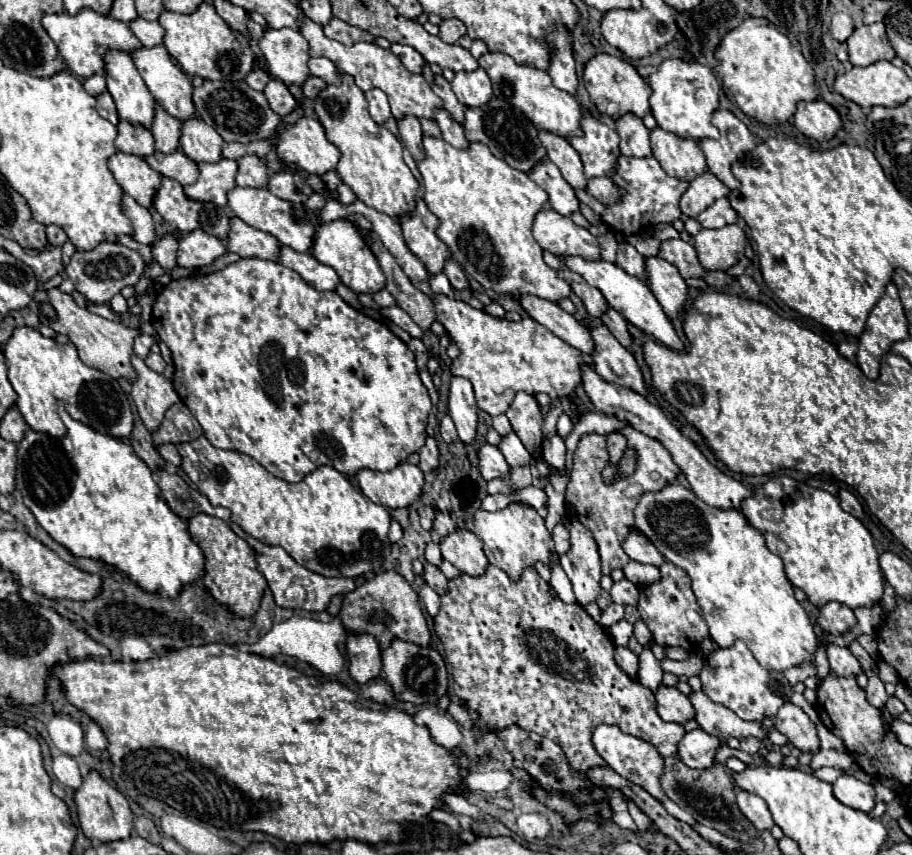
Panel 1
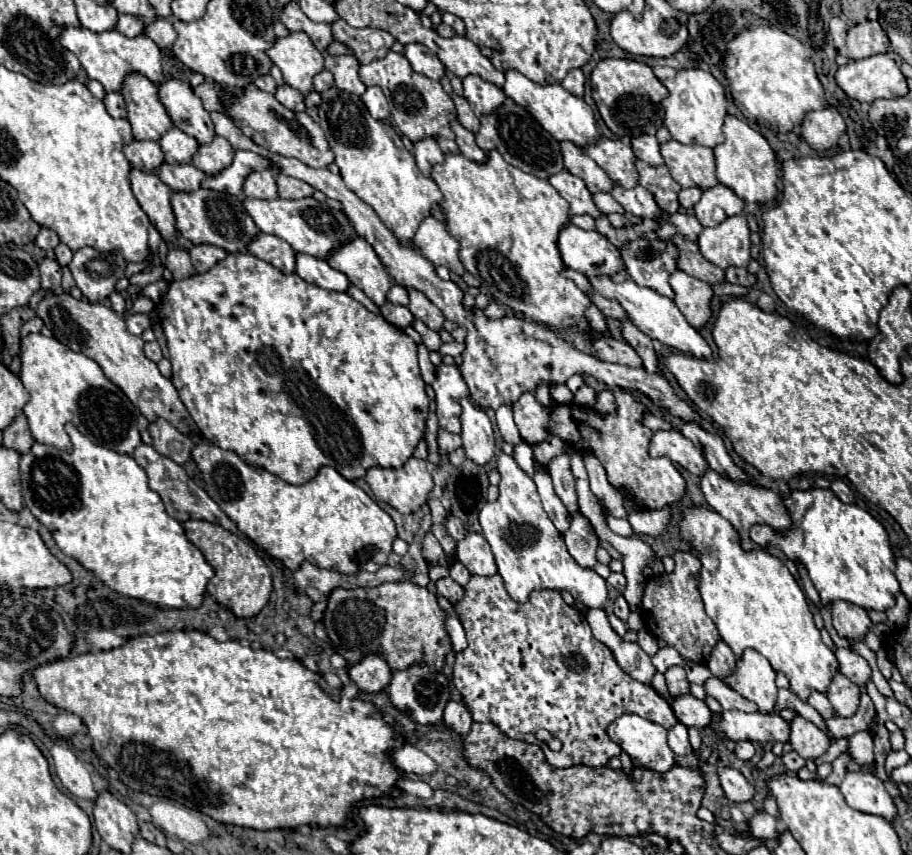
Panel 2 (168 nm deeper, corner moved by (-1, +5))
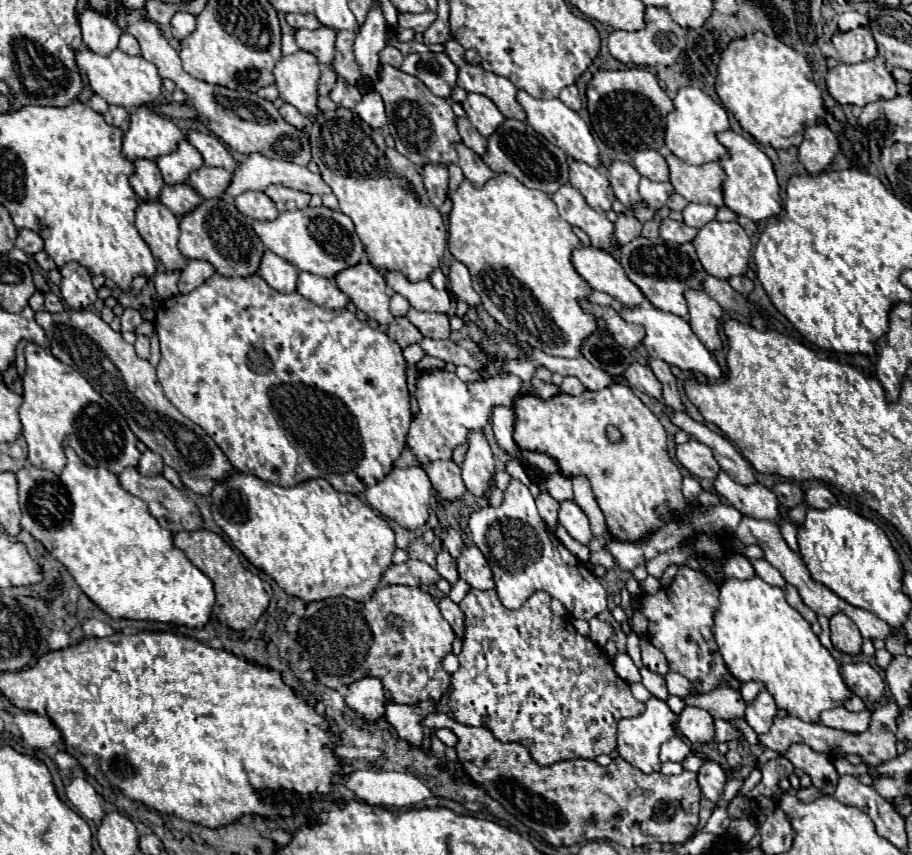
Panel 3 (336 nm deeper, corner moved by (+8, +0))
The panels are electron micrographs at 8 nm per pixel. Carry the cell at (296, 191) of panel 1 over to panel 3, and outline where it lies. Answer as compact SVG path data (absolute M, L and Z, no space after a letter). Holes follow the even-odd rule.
M268 186L264 190L266 196L270 196L270 200L276 204L276 208L280 212L286 212L286 210L302 210L302 208L308 208L310 204L310 194L306 192L298 192L298 190L292 190L292 188L286 188L286 186Z

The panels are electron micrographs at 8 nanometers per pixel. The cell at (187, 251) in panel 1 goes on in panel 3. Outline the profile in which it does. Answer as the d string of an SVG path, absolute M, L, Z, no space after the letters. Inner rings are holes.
M190 260L188 266L182 270L180 274L180 282L178 282L178 290L180 294L188 294L194 288L198 288L200 284L204 284L210 276L214 274L212 264L204 262L204 260Z

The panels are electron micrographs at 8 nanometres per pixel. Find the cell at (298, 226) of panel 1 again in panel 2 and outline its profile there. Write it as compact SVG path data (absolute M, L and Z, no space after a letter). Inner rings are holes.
M245 197L243 207L253 217L259 231L277 235L277 237L285 239L297 253L307 253L307 255L313 255L319 259L321 257L325 259L329 255L329 251L333 251L333 247L337 247L357 235L341 211L333 211L327 205L315 201L313 197L305 197L305 199L281 199L281 197L249 199L249 197Z

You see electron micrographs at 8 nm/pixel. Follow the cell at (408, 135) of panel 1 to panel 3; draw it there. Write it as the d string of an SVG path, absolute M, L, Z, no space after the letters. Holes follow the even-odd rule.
M428 164L424 166L424 186L428 190L428 196L436 208L440 208L446 200L448 190L448 168Z

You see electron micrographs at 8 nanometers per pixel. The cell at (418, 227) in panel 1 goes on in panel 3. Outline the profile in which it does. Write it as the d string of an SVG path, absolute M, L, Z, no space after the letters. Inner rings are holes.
M454 262L452 266L450 266L450 276L448 276L448 280L450 280L450 290L460 298L460 300L464 300L468 306L480 306L482 302L480 302L480 296L474 292L474 288L472 288L472 280L470 280L470 272L468 272L468 268L462 264L462 262Z

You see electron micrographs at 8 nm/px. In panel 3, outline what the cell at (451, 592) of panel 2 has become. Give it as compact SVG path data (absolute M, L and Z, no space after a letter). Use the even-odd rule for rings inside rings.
M442 598L440 602L438 602L438 606L440 606L440 612L442 612L442 616L448 620L448 624L452 626L452 630L454 630L454 634L458 636L458 638L462 638L464 636L464 630L466 630L466 624L464 624L464 612L458 608L458 604L454 604L450 598Z

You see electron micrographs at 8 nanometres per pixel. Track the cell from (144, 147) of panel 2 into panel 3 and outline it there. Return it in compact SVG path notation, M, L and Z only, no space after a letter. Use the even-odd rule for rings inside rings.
M136 160L134 162L136 172L130 178L132 190L138 194L138 198L146 202L158 202L162 188L166 186L156 162L152 160Z

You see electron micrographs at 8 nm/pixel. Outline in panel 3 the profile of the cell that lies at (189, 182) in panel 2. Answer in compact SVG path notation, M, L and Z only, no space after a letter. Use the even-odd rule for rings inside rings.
M176 184L176 186L164 186L160 202L172 214L176 214L176 218L182 218L184 214L192 212L202 202L202 198L188 184Z

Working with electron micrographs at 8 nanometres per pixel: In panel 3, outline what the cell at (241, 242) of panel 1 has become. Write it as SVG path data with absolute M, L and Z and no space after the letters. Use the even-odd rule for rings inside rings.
M266 250L264 260L260 262L260 272L258 272L270 288L290 294L296 292L296 280L298 280L298 270L294 272L294 266L286 262L284 258L276 256L274 252Z

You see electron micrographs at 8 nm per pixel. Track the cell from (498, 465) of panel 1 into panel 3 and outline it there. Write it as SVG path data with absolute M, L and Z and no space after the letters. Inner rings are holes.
M520 480L510 482L502 506L487 506L470 516L470 532L494 572L496 592L506 608L520 608L534 592L542 590L558 598L574 618L590 620L604 612L606 590L590 570L578 566L576 556L544 524L530 490Z

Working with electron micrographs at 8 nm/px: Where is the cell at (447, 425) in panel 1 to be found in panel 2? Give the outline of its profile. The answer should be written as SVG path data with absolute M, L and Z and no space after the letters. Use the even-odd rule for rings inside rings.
M439 429L439 451L441 453L451 453L455 451L457 447L461 447L461 437L455 435L455 433L449 433L445 429Z

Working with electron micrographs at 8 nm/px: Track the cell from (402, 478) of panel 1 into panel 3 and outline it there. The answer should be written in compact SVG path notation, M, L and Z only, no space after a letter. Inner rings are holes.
M420 466L410 468L394 468L382 482L366 488L366 500L368 504L378 510L382 516L394 520L402 528L416 530L428 522L428 510L430 510L430 494L432 484L426 472Z

